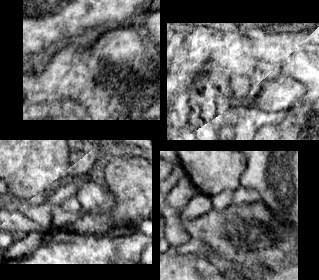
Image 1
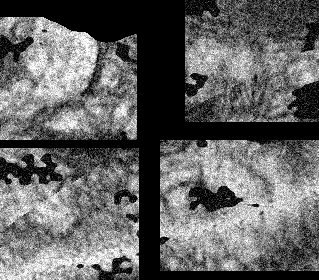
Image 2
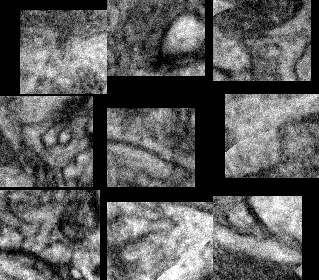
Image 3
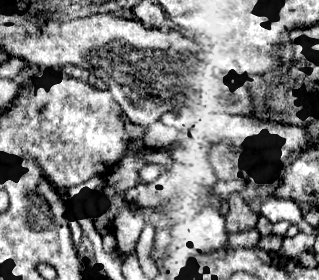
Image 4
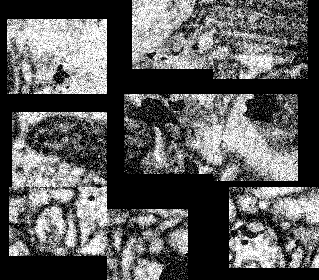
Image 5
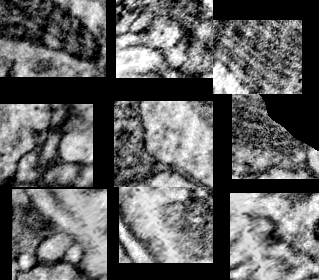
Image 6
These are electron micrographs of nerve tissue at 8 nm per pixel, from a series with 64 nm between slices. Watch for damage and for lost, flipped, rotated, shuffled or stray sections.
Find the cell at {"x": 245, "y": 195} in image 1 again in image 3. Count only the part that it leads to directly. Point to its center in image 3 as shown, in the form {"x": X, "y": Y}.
{"x": 31, "y": 138}

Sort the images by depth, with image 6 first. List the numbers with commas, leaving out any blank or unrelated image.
6, 5, 4, 3, 2, 1

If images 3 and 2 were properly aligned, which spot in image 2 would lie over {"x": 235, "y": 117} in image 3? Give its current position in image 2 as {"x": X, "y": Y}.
{"x": 33, "y": 101}

